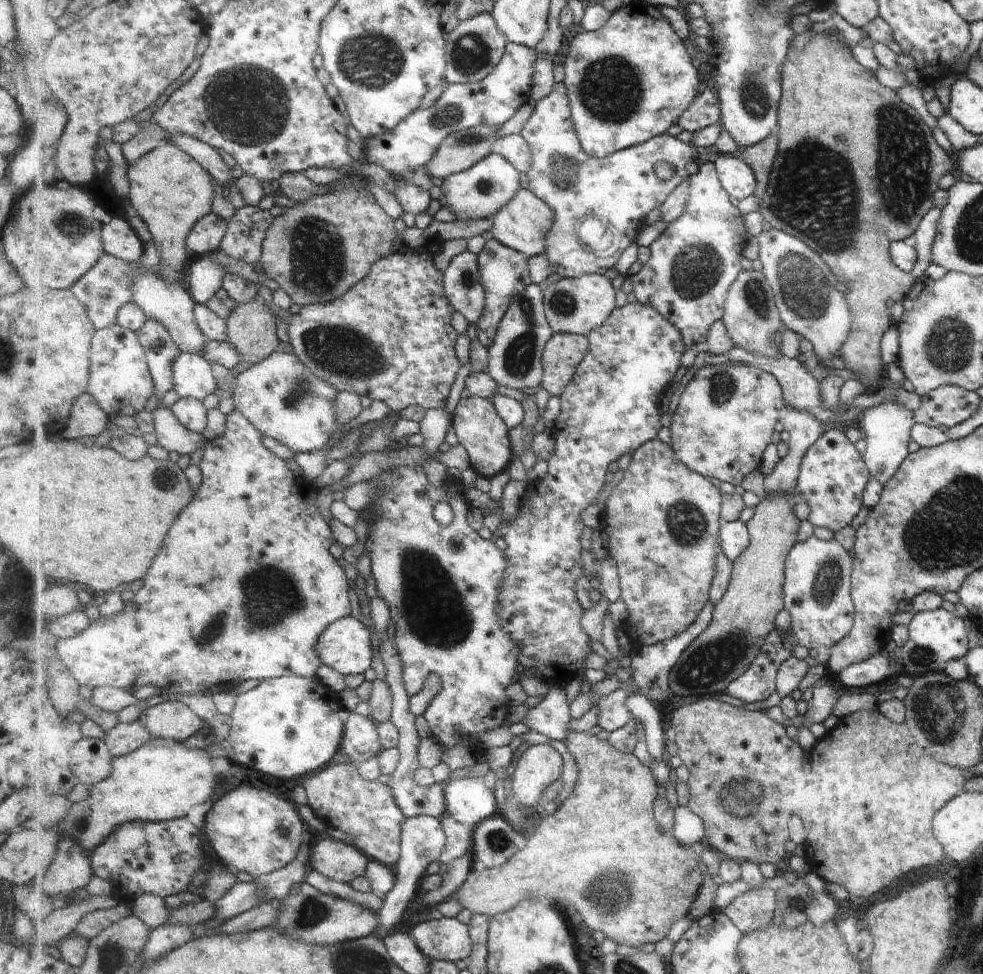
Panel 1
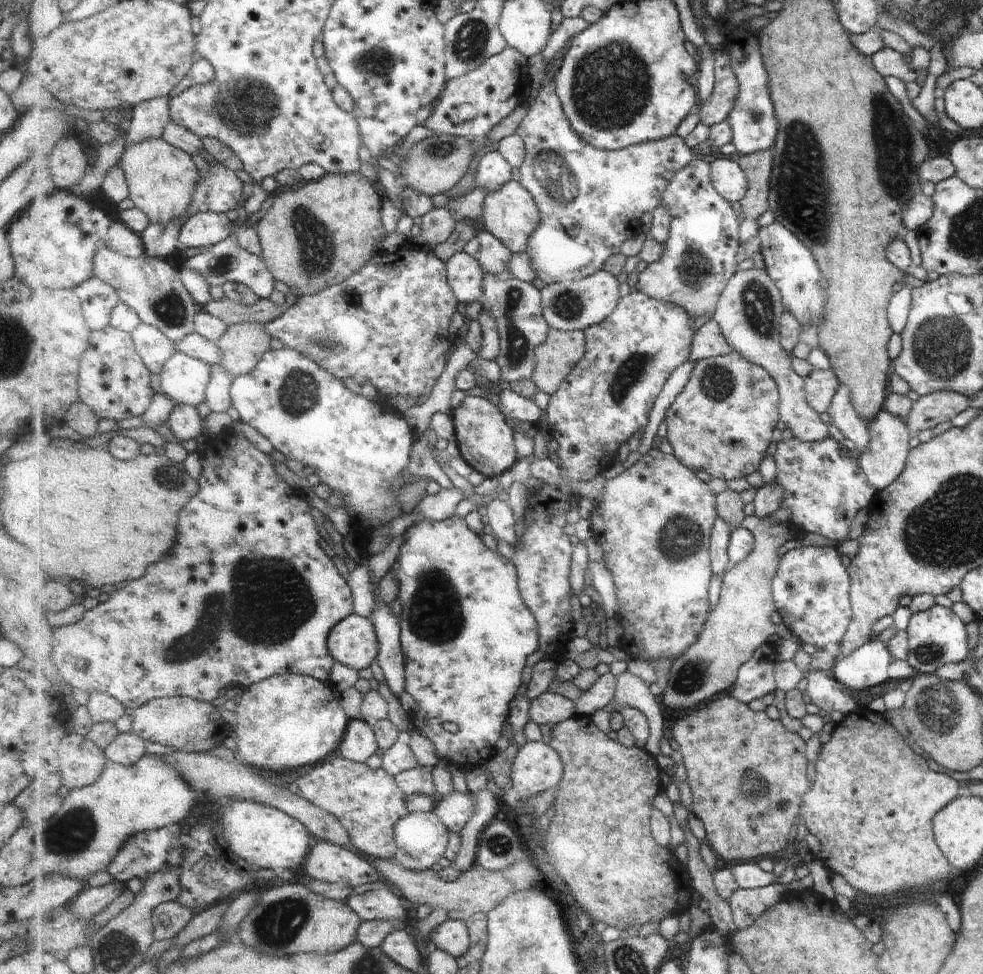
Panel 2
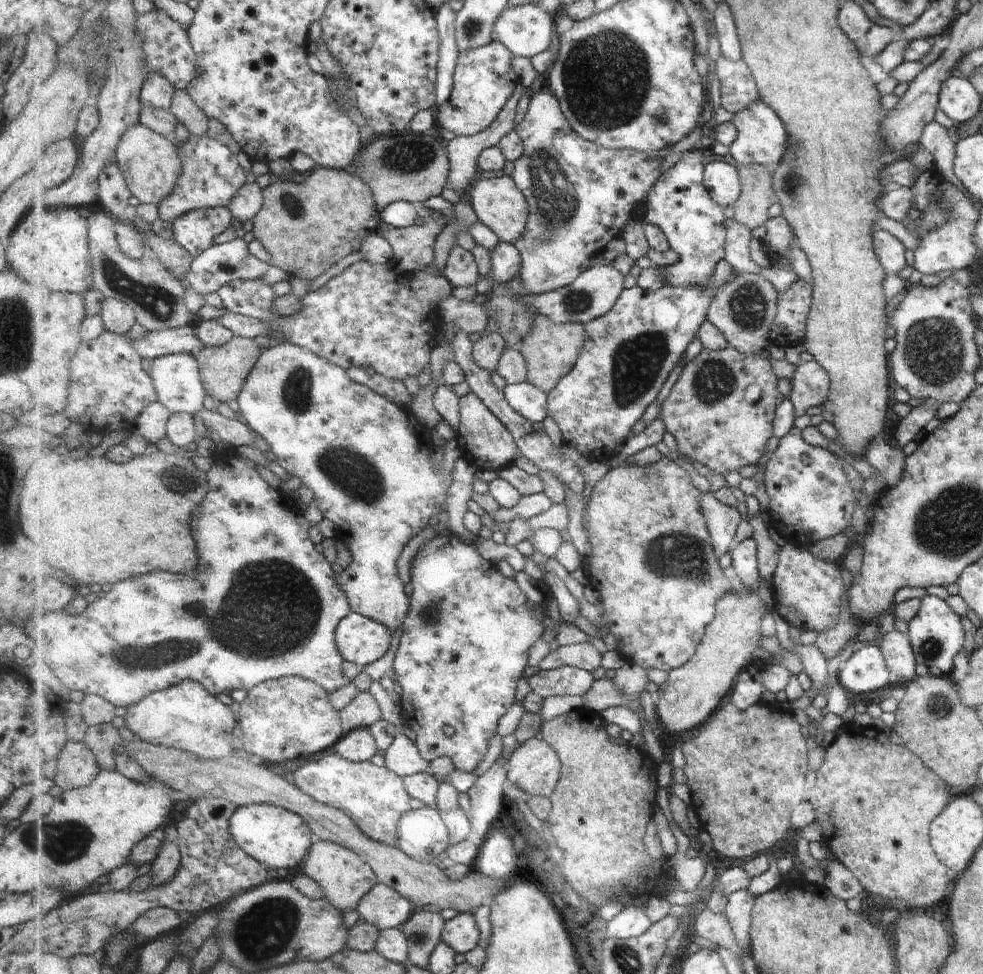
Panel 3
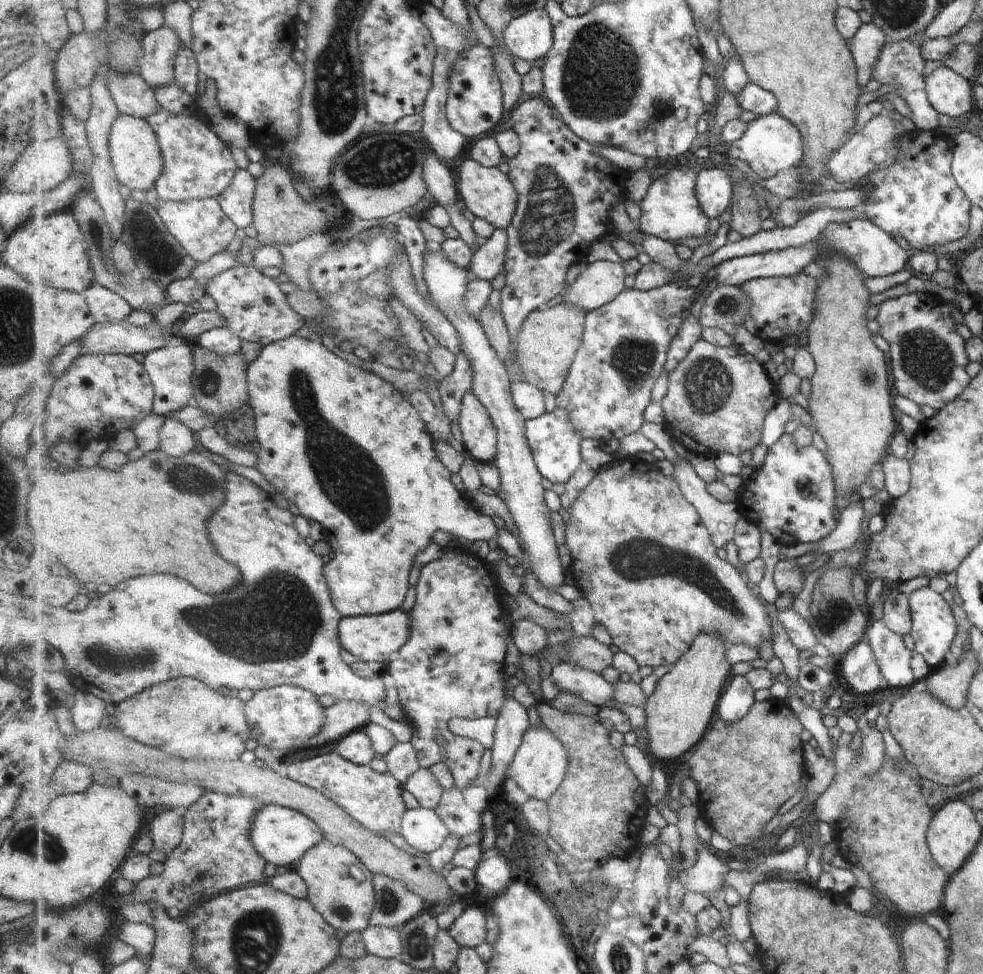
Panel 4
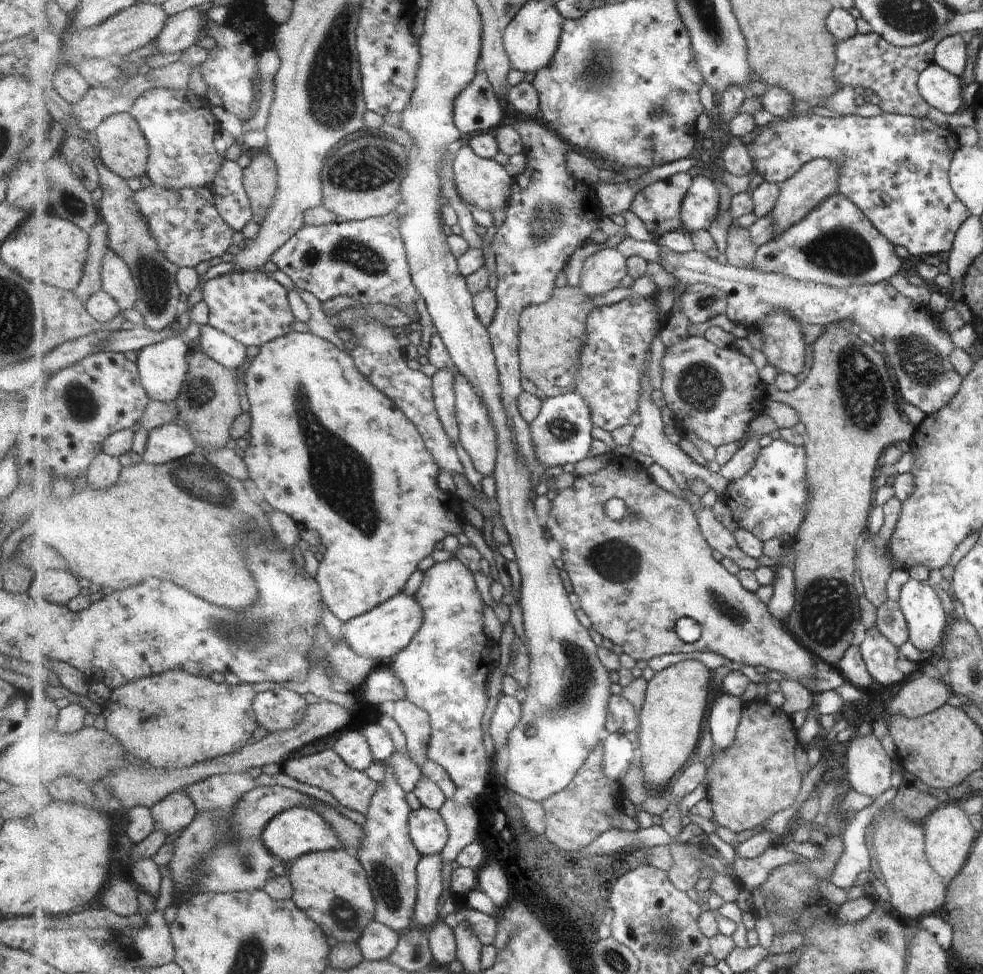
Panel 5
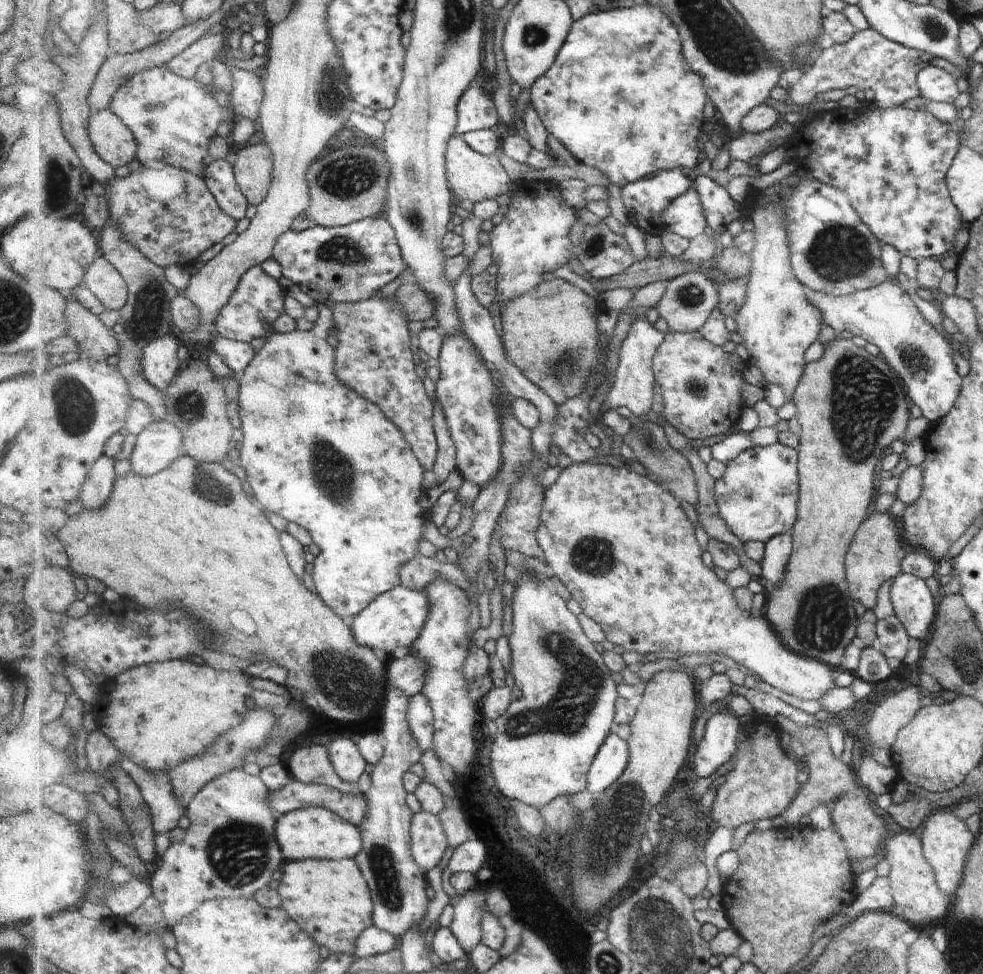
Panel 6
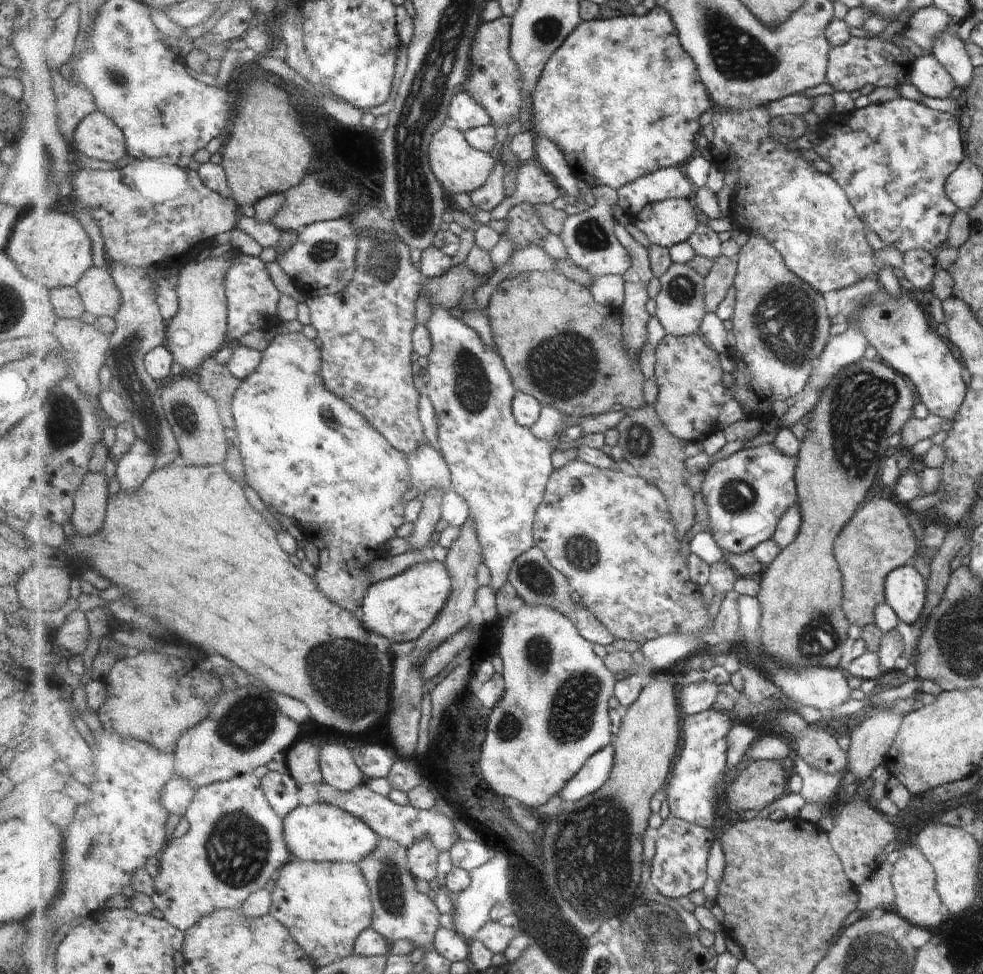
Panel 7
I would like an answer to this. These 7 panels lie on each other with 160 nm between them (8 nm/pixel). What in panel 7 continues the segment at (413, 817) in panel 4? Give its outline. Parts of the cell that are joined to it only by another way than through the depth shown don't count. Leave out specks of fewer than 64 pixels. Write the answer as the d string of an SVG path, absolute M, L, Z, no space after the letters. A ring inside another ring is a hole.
M429 835L415 840L415 844L408 849L408 865L417 879L431 882L433 878L437 878L439 851Z

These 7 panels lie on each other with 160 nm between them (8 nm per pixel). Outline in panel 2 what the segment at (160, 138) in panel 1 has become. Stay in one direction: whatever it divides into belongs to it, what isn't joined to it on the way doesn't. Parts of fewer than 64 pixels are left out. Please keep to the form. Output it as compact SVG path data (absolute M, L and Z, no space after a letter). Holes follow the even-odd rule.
M159 96L145 100L131 111L129 123L129 142L136 144L147 138L162 138L165 126L172 122L171 100L173 97Z

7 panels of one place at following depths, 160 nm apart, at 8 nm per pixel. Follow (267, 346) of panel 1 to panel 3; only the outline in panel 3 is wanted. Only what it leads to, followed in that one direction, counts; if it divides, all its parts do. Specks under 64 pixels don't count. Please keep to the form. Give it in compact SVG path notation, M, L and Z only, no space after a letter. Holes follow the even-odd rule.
M235 336L225 346L204 347L195 358L200 365L206 394L217 398L221 405L226 405L232 400L239 402L245 382L247 382L264 351L255 340L243 336Z

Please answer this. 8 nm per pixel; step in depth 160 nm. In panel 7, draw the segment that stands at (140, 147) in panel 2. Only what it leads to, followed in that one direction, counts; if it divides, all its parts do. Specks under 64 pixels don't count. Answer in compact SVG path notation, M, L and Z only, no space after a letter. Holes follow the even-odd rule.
M99 110L79 123L74 132L74 146L76 151L91 158L113 164L128 154L128 140L124 130Z

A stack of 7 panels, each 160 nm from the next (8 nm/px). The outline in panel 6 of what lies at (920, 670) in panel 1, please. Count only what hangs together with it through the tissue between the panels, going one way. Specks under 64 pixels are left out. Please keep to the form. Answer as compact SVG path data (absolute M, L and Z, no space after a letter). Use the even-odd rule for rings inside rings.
M897 574L891 578L889 602L893 616L899 620L911 641L922 643L931 631L936 602L924 580L910 574Z

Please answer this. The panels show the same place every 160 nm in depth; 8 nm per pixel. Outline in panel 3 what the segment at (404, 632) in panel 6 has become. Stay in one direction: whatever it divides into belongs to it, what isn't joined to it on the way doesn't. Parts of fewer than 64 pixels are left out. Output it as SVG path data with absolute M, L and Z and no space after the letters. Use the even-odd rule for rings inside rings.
M349 614L337 628L336 642L344 660L363 668L389 652L393 632L371 618Z

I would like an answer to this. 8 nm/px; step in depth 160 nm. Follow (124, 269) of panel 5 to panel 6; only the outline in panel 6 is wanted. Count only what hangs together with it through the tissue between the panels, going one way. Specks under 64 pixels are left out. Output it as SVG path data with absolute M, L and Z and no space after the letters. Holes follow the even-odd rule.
M101 255L84 275L84 284L108 310L121 311L128 302L128 286L123 276Z

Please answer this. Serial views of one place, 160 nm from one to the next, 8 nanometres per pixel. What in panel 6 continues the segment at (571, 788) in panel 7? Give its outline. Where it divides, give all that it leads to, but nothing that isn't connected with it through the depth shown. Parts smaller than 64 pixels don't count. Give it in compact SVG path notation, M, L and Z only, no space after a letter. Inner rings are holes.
M615 733L609 736L600 752L597 752L596 760L593 760L585 790L589 790L589 794L597 795L613 786L629 764L629 750L627 742Z

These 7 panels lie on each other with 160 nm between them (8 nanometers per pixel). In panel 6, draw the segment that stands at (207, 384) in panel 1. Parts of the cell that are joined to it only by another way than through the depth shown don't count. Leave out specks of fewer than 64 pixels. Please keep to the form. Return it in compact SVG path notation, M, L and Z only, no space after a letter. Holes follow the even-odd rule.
M176 332L161 336L144 348L143 360L141 360L143 376L151 386L155 386L161 392L168 391L169 386L184 367L184 363L177 356L180 341L181 338Z

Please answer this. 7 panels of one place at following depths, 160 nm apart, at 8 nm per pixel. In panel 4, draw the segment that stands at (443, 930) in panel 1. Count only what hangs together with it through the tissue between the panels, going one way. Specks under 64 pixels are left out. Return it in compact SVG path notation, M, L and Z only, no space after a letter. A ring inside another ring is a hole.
M476 904L466 906L464 913L456 919L448 932L460 946L477 949L485 944L489 936L489 920L484 908Z

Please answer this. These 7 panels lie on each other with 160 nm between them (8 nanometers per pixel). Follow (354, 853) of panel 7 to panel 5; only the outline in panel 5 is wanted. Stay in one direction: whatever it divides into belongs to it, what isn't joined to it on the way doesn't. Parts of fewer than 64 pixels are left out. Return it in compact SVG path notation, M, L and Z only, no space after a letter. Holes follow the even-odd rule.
M296 807L275 816L262 832L261 840L275 857L285 862L297 861L305 854L338 850L343 847L343 842L332 825L309 807Z

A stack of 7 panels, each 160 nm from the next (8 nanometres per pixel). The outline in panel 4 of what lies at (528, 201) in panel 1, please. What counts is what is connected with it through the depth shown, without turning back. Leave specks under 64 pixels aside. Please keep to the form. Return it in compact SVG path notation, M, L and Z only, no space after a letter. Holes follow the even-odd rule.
M471 157L461 162L458 189L459 197L475 217L491 222L495 229L501 228L507 231L509 224L512 224L513 216L516 216L520 199L508 174L501 172L497 166L488 168Z

